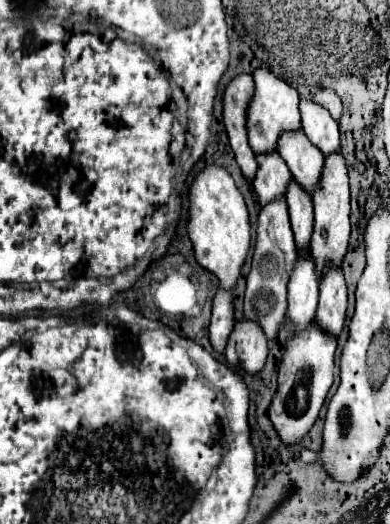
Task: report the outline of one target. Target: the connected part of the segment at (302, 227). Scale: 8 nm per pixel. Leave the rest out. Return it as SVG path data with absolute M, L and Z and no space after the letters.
M292 181L288 185L286 193L288 213L290 213L290 225L294 231L296 247L300 253L310 251L310 237L312 237L312 225L314 225L314 211L312 211L312 197Z

